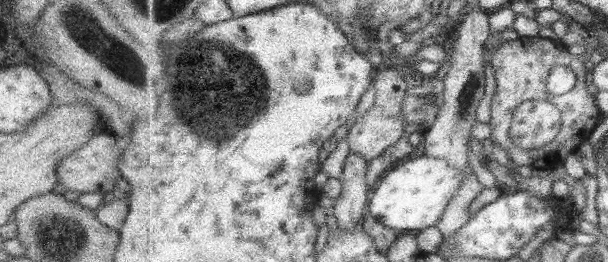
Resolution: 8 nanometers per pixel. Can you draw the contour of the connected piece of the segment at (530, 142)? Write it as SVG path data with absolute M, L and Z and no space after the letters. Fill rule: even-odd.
M529 100L518 106L511 131L514 140L527 149L537 149L558 138L562 110L549 100Z

